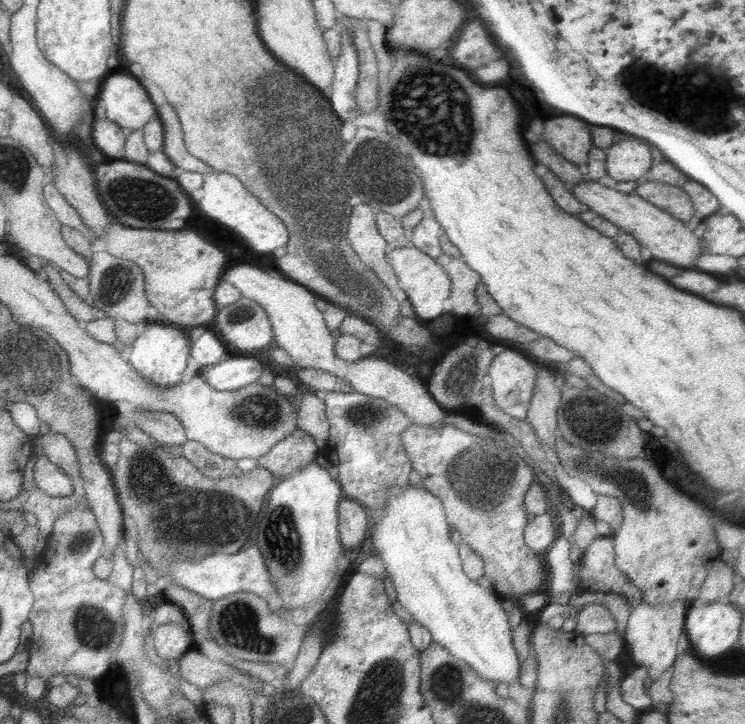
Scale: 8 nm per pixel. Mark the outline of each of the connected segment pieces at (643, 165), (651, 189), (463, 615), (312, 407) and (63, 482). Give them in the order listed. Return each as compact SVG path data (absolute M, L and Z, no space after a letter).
M623 140L613 142L611 148L605 150L605 170L607 176L615 182L637 182L651 170L651 154L649 146L641 140Z
M645 182L633 194L641 196L641 200L651 202L655 208L661 208L663 212L671 214L675 220L681 220L685 224L695 212L693 202L689 200L689 194L683 188L667 186L661 182Z
M391 486L387 492L383 514L379 514L379 520L375 520L373 532L373 546L385 572L389 574L395 592L397 602L411 614L413 622L421 624L421 628L429 630L431 640L441 644L453 658L465 662L471 670L475 670L483 680L497 684L509 684L515 692L519 690L519 670L521 664L517 660L517 654L513 650L513 634L509 626L509 612L503 610L503 598L489 588L479 586L475 580L471 580L461 566L459 558L459 546L451 544L451 526L445 516L445 508L437 496L427 492L423 486Z
M317 392L305 394L297 402L297 410L299 410L297 428L303 430L305 434L309 434L309 438L313 440L313 444L321 452L329 440L329 422L327 422L327 414L325 414L323 396Z
M39 456L33 464L33 480L39 490L43 490L51 498L67 498L73 492L73 480L49 462L47 456Z

